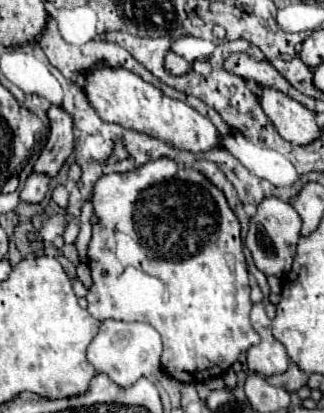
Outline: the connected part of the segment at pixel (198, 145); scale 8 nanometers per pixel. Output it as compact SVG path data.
M92 69L90 73L86 73L84 93L90 99L96 113L108 123L116 123L132 131L146 133L154 139L164 141L170 147L190 153L220 147L220 133L204 115L200 115L182 101L166 97L160 89L142 81L138 75L126 69Z

